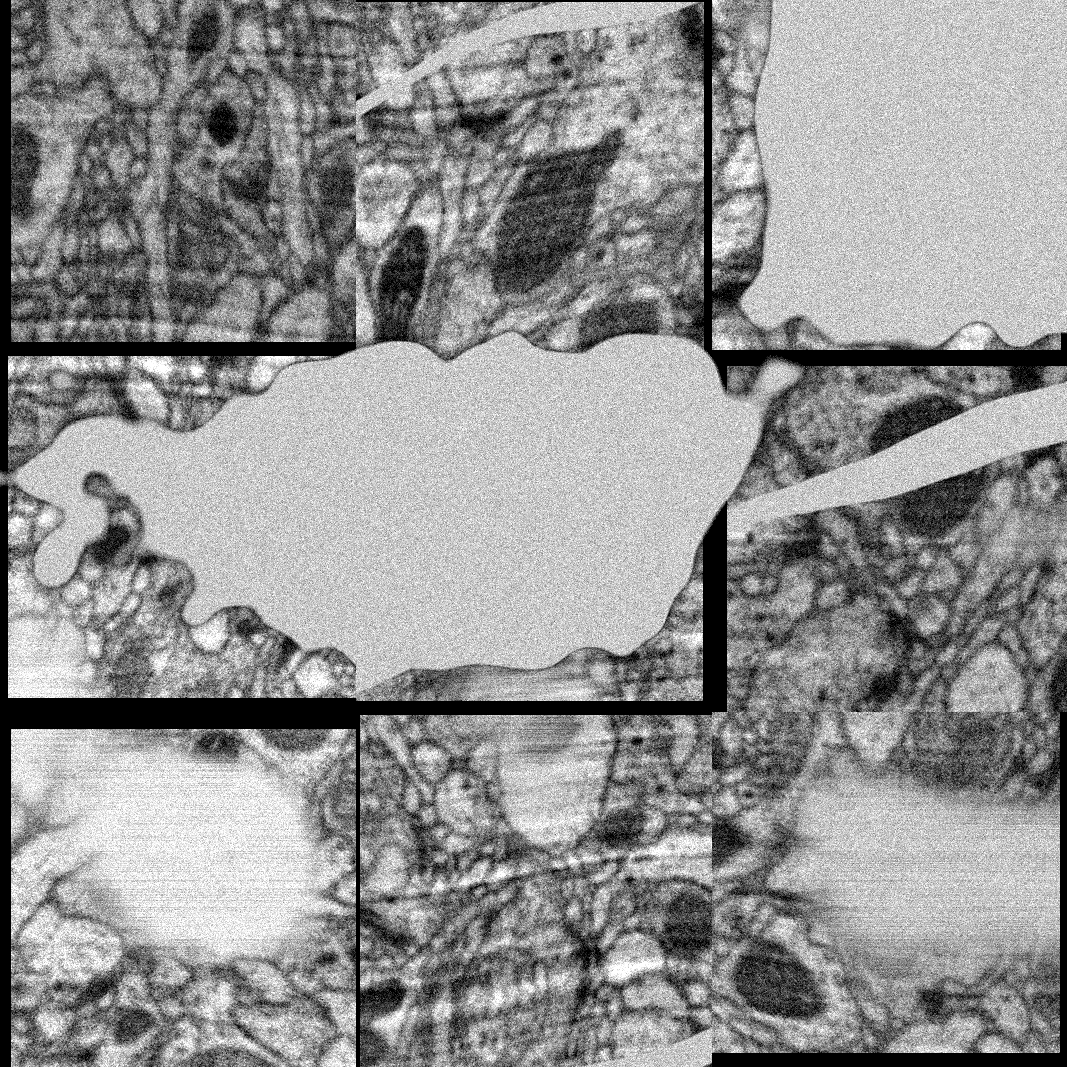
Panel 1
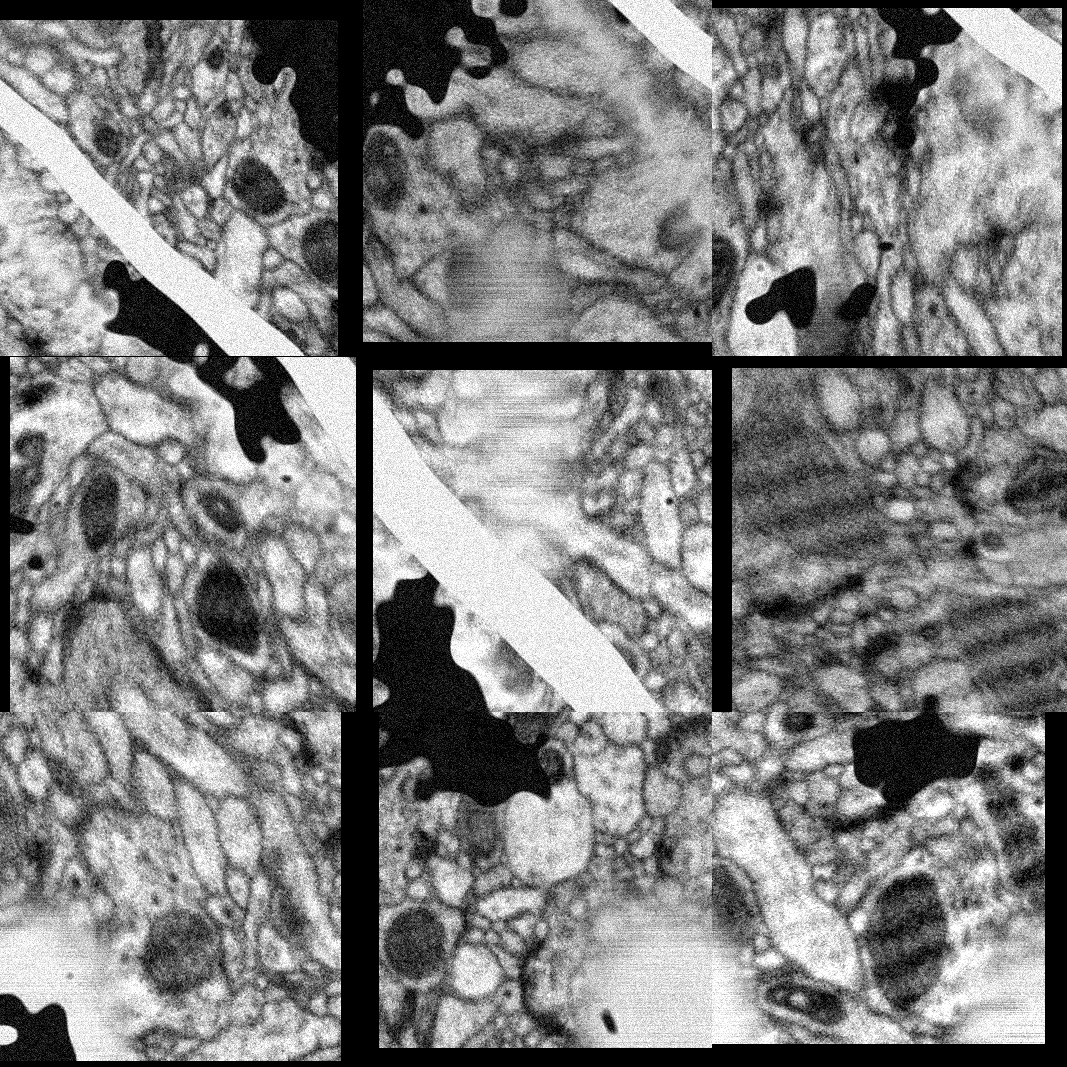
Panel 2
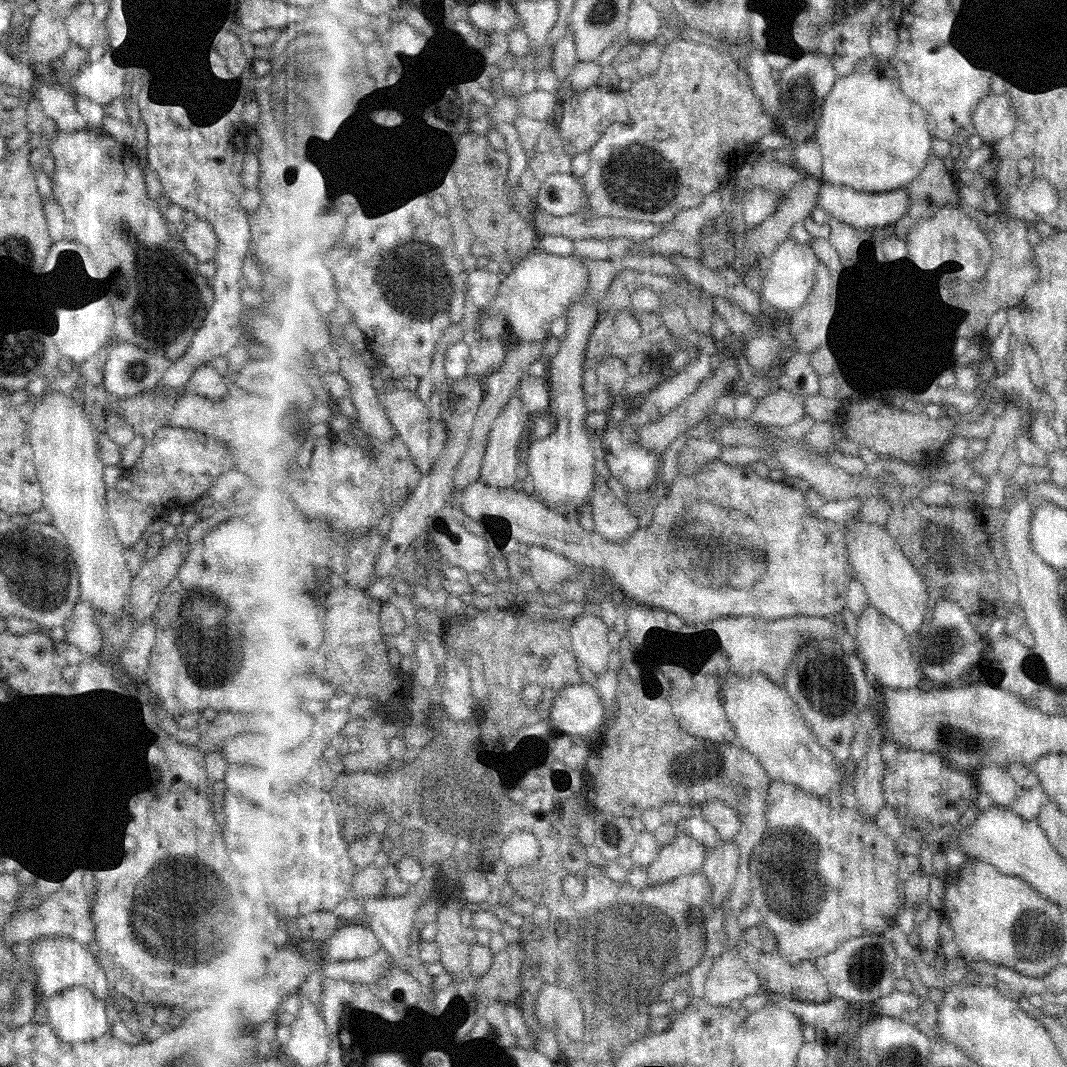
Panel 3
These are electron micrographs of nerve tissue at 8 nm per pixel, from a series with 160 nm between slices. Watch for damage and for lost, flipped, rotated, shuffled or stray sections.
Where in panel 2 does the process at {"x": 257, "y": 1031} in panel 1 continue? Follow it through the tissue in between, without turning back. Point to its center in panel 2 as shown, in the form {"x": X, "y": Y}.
{"x": 408, "y": 302}

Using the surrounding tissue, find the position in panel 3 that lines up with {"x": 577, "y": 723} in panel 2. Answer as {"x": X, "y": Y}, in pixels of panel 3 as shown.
{"x": 903, "y": 15}

